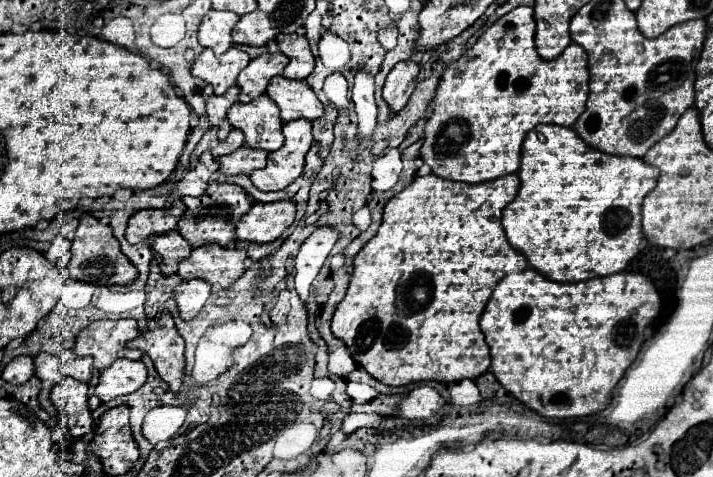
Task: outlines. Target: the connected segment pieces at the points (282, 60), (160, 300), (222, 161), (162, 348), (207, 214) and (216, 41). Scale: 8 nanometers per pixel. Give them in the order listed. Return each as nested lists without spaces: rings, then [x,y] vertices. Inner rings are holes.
[[[274,52],[274,54],[262,54],[254,60],[250,60],[248,68],[240,72],[238,76],[238,86],[242,86],[240,92],[240,102],[250,102],[262,94],[266,94],[268,82],[272,76],[278,76],[288,64],[288,56],[284,56],[282,52]]]
[[[156,254],[150,262],[150,276],[146,280],[146,316],[148,318],[154,318],[160,310],[160,306],[172,298],[172,292],[174,288],[182,282],[182,278],[178,274],[172,274],[172,276],[166,276],[160,272],[160,256]]]
[[[240,146],[236,152],[216,158],[222,174],[250,174],[256,168],[266,166],[266,150],[254,150],[250,146]]]
[[[162,312],[162,316],[154,322],[154,326],[150,326],[148,332],[130,340],[128,348],[138,348],[146,352],[170,390],[174,394],[180,392],[186,366],[184,338],[178,334],[170,312]]]
[[[212,182],[206,192],[198,198],[186,196],[182,198],[184,202],[184,214],[178,220],[176,230],[192,244],[192,248],[216,242],[220,246],[230,246],[236,240],[236,224],[238,220],[246,214],[246,210],[250,210],[252,200],[248,196],[248,192],[242,186],[236,184],[220,184],[220,182]]]
[[[210,10],[198,30],[198,42],[206,48],[212,48],[216,54],[224,54],[232,48],[232,30],[240,18],[234,12]]]

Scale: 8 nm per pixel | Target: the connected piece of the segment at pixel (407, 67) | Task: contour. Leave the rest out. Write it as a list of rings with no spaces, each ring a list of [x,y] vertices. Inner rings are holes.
[[[414,58],[398,62],[388,74],[382,94],[394,112],[398,112],[410,100],[418,84],[418,74],[420,74],[420,62],[416,62]]]

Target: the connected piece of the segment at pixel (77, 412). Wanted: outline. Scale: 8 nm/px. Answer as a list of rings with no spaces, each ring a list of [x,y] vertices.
[[[64,378],[52,388],[52,402],[64,414],[72,436],[80,438],[92,430],[92,412],[88,408],[88,384]]]

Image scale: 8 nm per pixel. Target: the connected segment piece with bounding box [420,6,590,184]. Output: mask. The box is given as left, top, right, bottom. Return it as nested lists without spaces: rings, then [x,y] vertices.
[[[518,6],[510,14],[498,18],[476,44],[466,50],[444,72],[434,98],[434,110],[424,128],[424,144],[420,150],[422,160],[432,172],[446,180],[456,182],[488,182],[504,174],[518,172],[522,158],[522,142],[526,134],[538,124],[572,126],[586,108],[588,100],[588,54],[582,46],[572,42],[558,58],[544,60],[536,52],[534,44],[536,20],[530,6]]]

